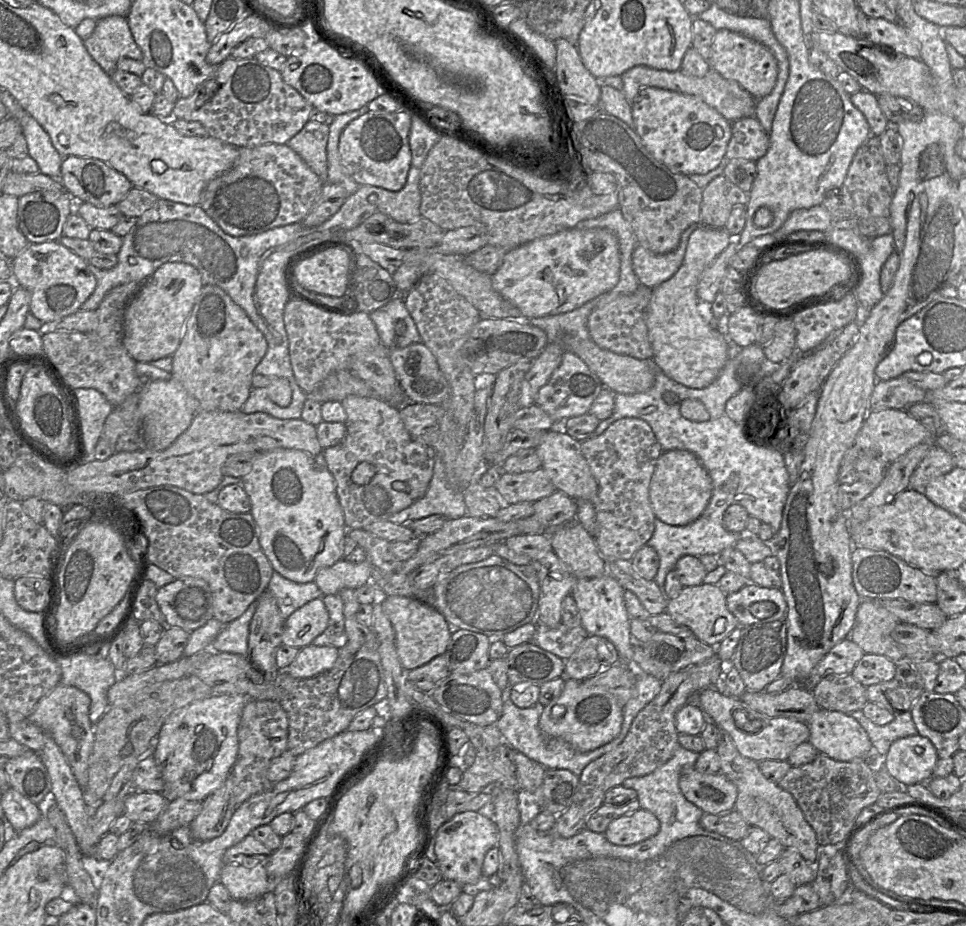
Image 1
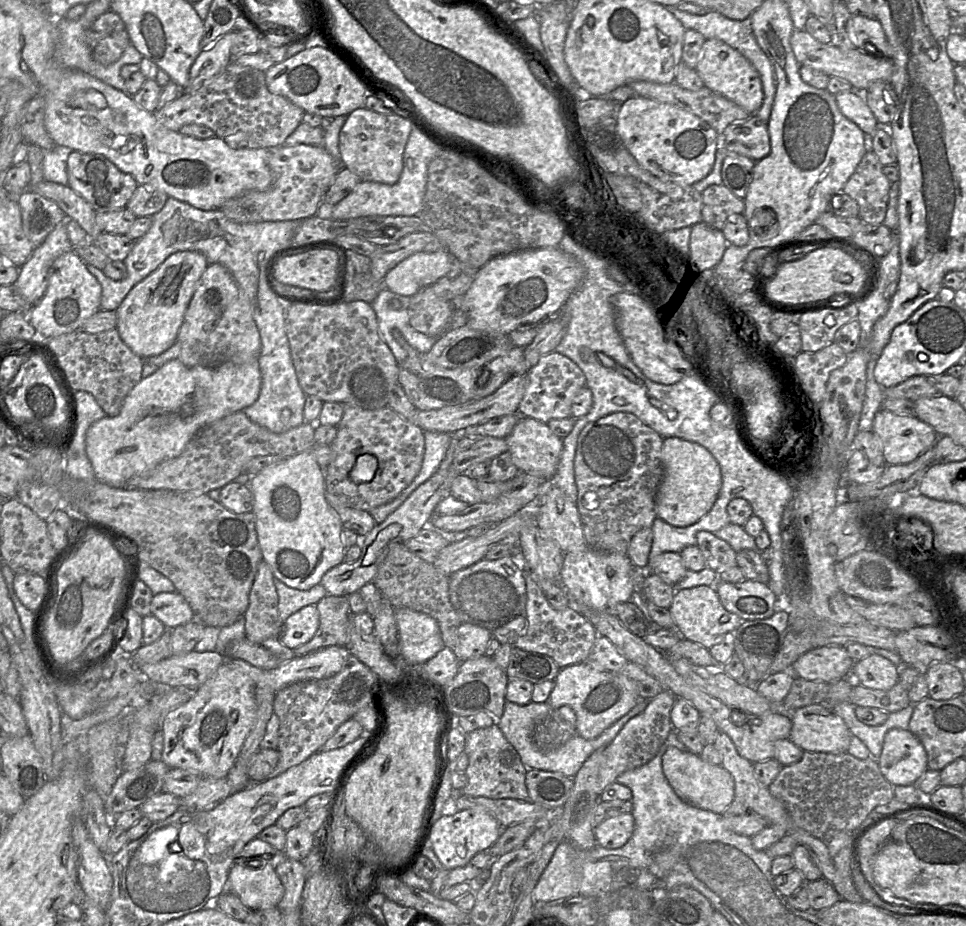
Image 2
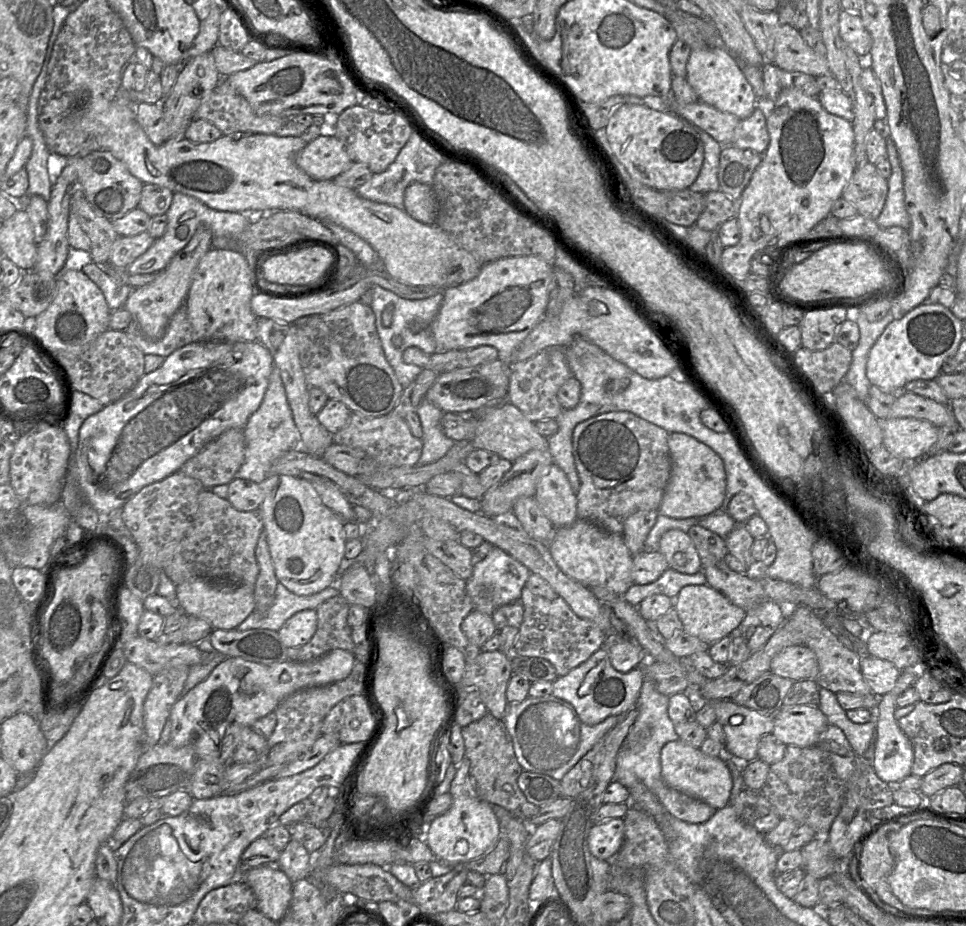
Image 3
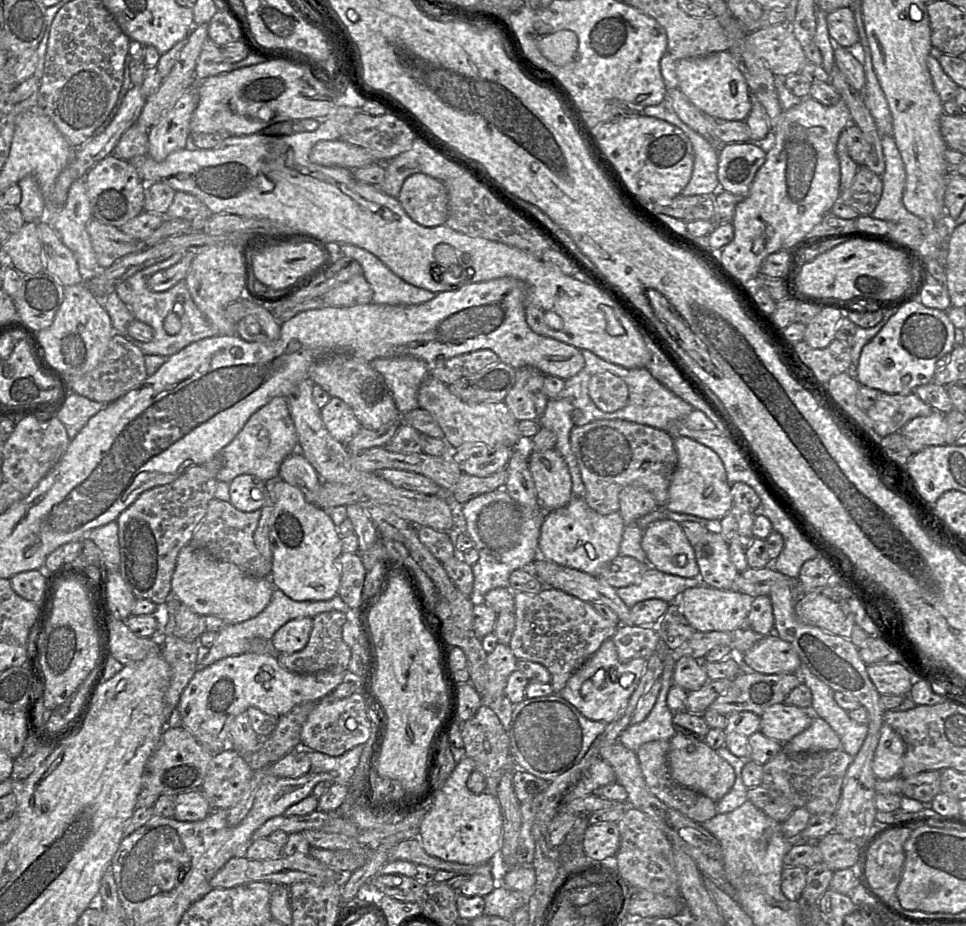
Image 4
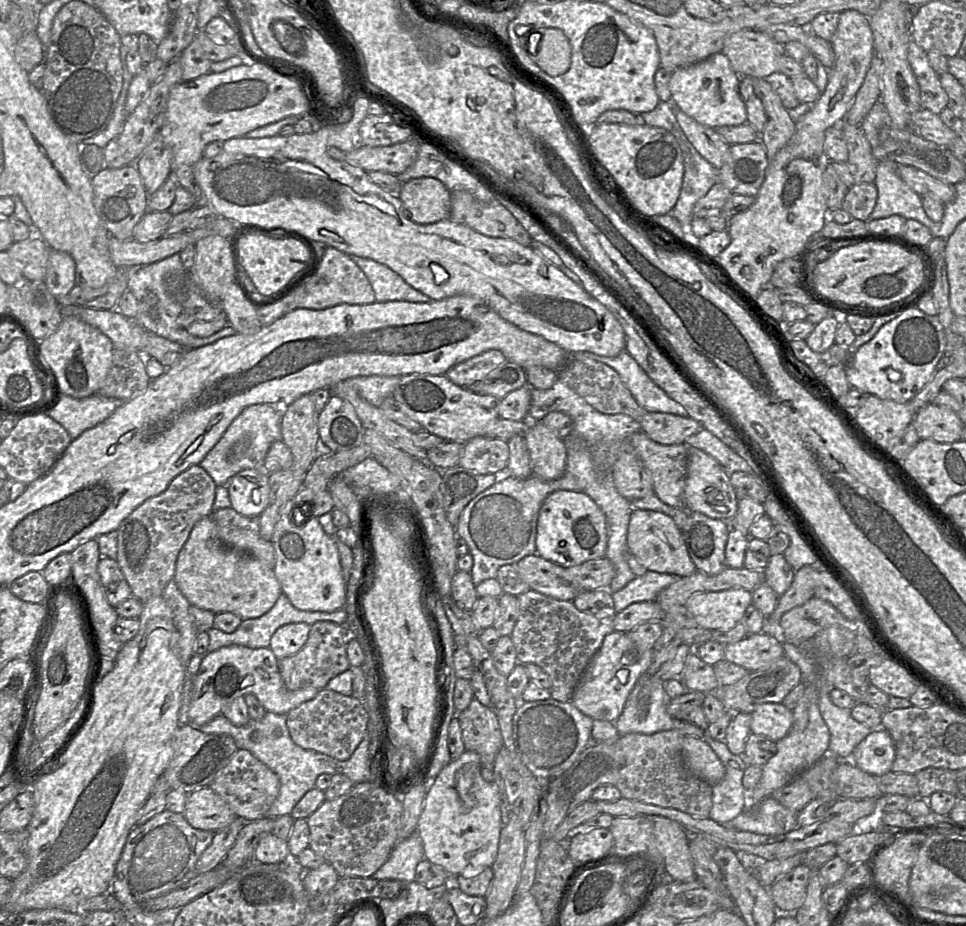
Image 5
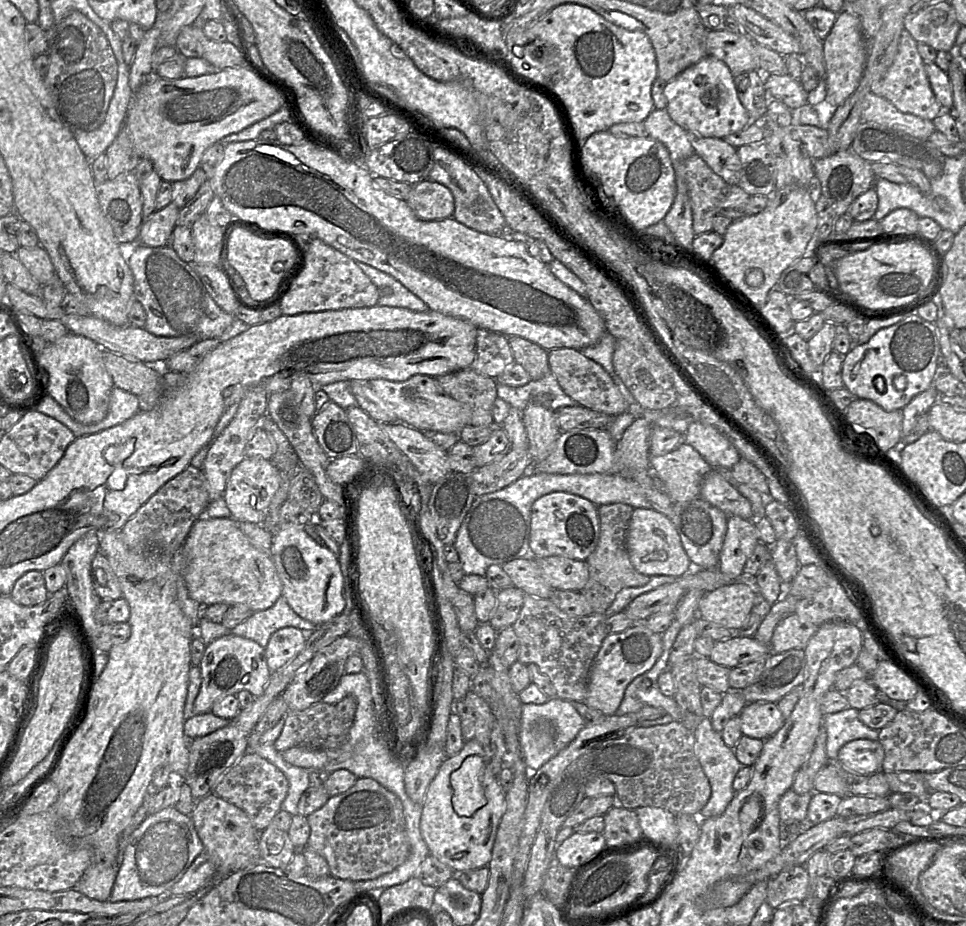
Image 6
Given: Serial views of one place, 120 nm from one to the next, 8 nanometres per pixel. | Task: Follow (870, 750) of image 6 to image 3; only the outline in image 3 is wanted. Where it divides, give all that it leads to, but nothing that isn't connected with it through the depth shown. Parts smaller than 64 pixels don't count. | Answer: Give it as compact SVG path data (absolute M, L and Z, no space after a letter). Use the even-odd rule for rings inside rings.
M918 664L918 666L902 670L894 688L879 697L878 704L874 709L870 710L872 712L872 718L876 720L875 749L872 766L878 778L890 786L897 786L901 780L911 774L914 759L913 746L909 738L898 726L894 718L894 711L896 709L897 697L914 685L918 679L918 670L921 668L922 666Z

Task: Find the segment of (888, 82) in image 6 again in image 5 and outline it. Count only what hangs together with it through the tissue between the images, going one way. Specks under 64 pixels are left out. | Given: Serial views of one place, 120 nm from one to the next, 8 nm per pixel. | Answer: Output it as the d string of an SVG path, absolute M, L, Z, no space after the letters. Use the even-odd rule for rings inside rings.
M913 39L908 45L907 59L919 85L920 109L939 115L947 107L948 96L928 61L927 52Z

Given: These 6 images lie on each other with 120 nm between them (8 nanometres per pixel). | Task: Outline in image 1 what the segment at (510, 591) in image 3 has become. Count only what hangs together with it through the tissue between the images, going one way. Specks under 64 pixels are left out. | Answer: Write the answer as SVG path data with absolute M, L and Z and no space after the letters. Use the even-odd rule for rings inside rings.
M491 554L485 560L463 564L440 575L433 589L434 608L443 615L451 633L458 629L481 633L490 639L490 644L502 640L505 634L525 624L535 623L538 617L540 586L533 560L528 565L516 565L496 554Z

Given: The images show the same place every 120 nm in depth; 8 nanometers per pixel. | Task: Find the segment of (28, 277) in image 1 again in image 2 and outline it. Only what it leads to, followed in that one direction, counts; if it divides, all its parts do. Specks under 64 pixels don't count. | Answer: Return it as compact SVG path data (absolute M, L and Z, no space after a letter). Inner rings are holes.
M73 250L57 257L51 265L43 297L31 309L16 311L25 313L43 338L50 339L79 330L89 317L100 310L102 287L87 270L86 264Z

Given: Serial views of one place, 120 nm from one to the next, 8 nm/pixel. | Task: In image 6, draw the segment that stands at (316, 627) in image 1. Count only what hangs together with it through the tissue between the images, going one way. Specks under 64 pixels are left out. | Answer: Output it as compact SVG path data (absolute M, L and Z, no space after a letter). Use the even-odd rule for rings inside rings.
M285 627L274 632L265 648L271 674L295 658L304 649L306 640L306 632L298 628Z

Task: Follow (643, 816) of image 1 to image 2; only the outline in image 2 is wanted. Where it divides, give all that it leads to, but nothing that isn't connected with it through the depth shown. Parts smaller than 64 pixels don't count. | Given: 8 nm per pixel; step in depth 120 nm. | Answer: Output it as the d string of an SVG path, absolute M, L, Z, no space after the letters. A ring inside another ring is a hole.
M623 813L604 820L595 827L596 844L606 849L617 849L624 846L634 831L632 813Z

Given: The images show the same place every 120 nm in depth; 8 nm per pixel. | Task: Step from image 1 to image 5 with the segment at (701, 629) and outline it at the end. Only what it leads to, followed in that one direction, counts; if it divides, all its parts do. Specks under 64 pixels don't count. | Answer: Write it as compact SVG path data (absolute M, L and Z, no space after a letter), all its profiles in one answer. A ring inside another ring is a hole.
M734 588L691 595L685 607L703 628L728 631L743 618L752 603L752 591Z

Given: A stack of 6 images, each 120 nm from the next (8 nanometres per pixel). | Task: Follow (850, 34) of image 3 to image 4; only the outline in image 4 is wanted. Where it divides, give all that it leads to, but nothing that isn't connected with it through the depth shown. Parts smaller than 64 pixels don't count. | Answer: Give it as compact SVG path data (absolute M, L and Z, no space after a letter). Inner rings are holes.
M842 7L827 14L827 28L834 44L846 49L853 48L860 42L854 11L849 7Z

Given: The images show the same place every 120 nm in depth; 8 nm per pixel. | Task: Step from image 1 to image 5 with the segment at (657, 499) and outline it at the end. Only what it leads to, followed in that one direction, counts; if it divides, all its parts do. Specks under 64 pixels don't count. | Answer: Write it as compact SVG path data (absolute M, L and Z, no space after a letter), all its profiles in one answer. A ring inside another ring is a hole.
M697 448L689 450L684 502L690 511L725 521L732 520L738 509L737 492L731 484L730 476L715 458Z

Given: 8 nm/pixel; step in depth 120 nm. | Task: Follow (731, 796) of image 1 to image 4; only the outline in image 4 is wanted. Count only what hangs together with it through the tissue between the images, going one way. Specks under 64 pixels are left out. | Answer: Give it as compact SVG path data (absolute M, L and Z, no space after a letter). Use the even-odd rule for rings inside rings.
M676 733L669 740L669 744L668 765L671 776L677 783L709 797L714 802L718 802L733 787L733 767L704 741Z

